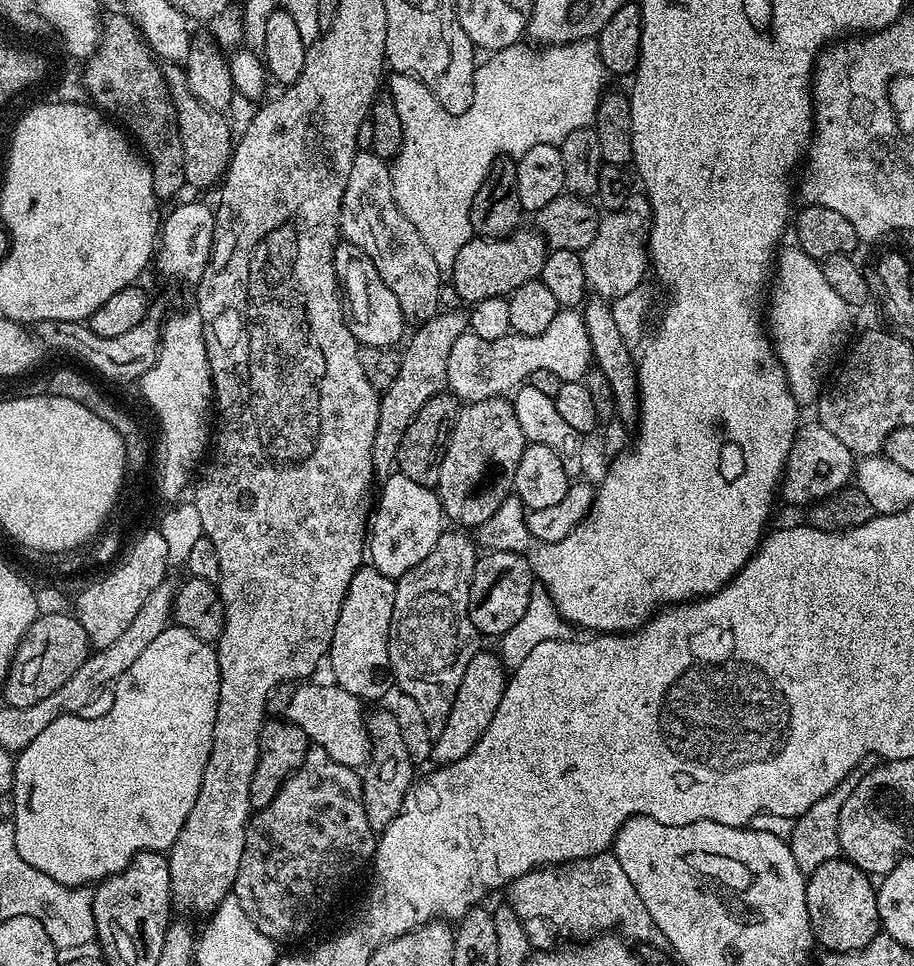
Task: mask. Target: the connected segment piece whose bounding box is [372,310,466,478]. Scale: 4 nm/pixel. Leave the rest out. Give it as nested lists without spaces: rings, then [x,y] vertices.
[[[440,310],[421,324],[424,325],[413,334],[412,341],[410,336],[403,345],[400,369],[398,378],[394,378],[394,386],[390,386],[380,396],[378,430],[374,434],[372,451],[372,470],[380,478],[387,477],[396,468],[396,454],[402,434],[406,432],[406,426],[418,414],[418,410],[426,402],[430,402],[430,398],[445,391],[448,382],[446,366],[450,358],[450,350],[454,350],[454,342],[458,342],[458,338],[466,331],[466,316],[464,312],[462,314]]]

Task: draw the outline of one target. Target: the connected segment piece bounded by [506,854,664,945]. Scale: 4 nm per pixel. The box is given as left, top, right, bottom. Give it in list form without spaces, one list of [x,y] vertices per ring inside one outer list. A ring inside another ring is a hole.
[[[612,854],[588,856],[585,860],[573,860],[570,864],[559,866],[535,868],[533,872],[528,872],[507,885],[507,892],[507,907],[514,909],[517,916],[525,922],[536,919],[549,920],[550,923],[570,932],[596,932],[592,934],[608,934],[611,933],[608,932],[611,928],[621,928],[629,941],[636,940],[635,942],[640,944],[664,944],[664,936],[656,929],[656,923],[650,918],[642,898],[638,898],[638,890],[634,890],[630,878],[626,878],[626,870],[622,870],[622,866]]]

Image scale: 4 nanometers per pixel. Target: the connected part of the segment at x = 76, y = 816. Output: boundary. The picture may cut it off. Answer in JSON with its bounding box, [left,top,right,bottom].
[10,626,220,886]

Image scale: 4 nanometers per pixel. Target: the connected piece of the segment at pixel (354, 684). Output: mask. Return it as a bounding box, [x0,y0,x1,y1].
[327,566,396,702]

